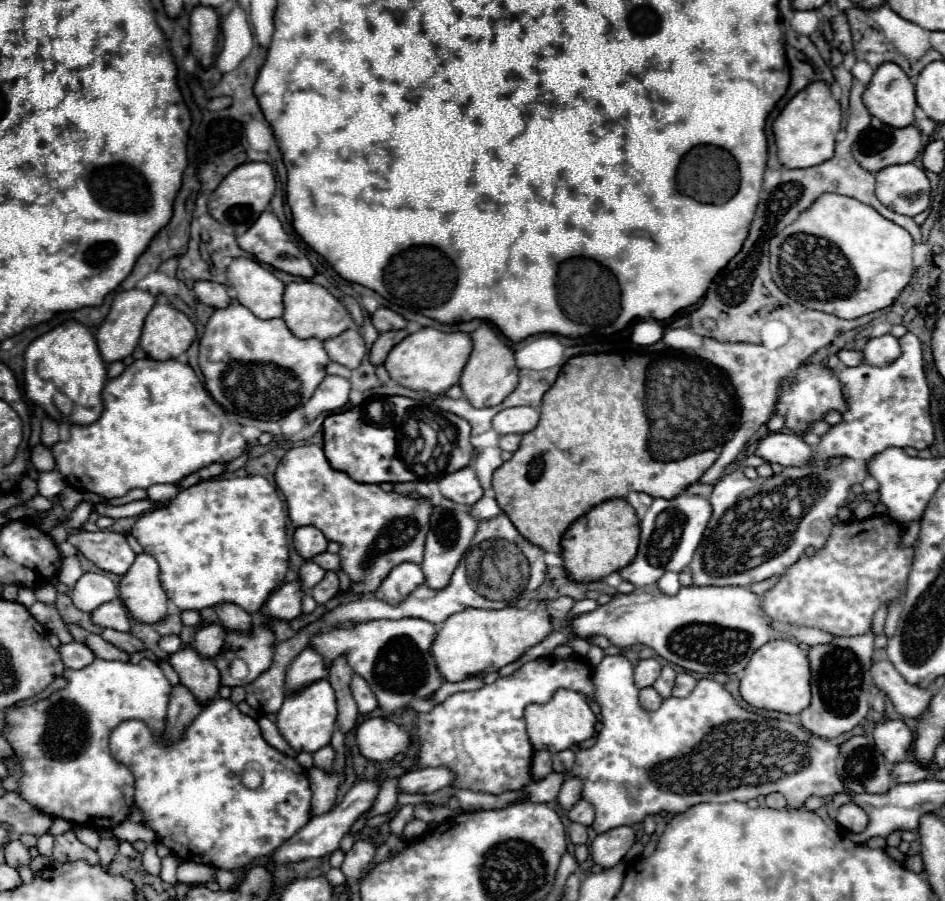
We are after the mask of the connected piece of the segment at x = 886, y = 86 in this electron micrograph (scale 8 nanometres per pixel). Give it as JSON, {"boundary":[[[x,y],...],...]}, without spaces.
{"boundary":[[[881,64],[881,68],[875,70],[863,92],[863,102],[871,116],[893,128],[903,128],[915,122],[915,88],[897,64]]]}

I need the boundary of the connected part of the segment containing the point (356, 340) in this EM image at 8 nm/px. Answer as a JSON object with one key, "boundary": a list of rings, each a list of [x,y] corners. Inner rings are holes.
{"boundary":[[[345,330],[335,338],[329,338],[323,342],[329,358],[337,364],[343,364],[347,368],[357,368],[367,354],[365,342],[357,330]]]}

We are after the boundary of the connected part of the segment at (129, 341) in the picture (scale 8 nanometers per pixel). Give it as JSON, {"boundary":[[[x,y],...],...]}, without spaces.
{"boundary":[[[133,288],[133,290],[125,290],[125,292],[115,294],[115,298],[111,302],[111,310],[97,330],[97,344],[99,344],[101,356],[105,362],[117,362],[117,360],[123,360],[125,356],[133,354],[135,346],[139,344],[145,316],[149,314],[149,310],[153,306],[155,306],[155,296],[147,290]]]}

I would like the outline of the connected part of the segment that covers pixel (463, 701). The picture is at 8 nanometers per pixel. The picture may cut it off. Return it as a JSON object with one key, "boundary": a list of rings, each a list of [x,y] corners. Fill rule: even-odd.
{"boundary":[[[577,654],[565,660],[553,660],[553,656],[537,658],[525,662],[511,676],[501,676],[493,684],[485,684],[475,692],[457,692],[449,696],[427,714],[417,716],[417,756],[413,768],[409,770],[445,766],[455,774],[451,784],[453,788],[467,788],[485,794],[525,788],[531,780],[529,764],[533,758],[533,746],[525,730],[523,710],[527,704],[549,702],[559,688],[575,690],[593,698],[593,670],[587,658]],[[511,744],[513,754],[509,754]]]}

